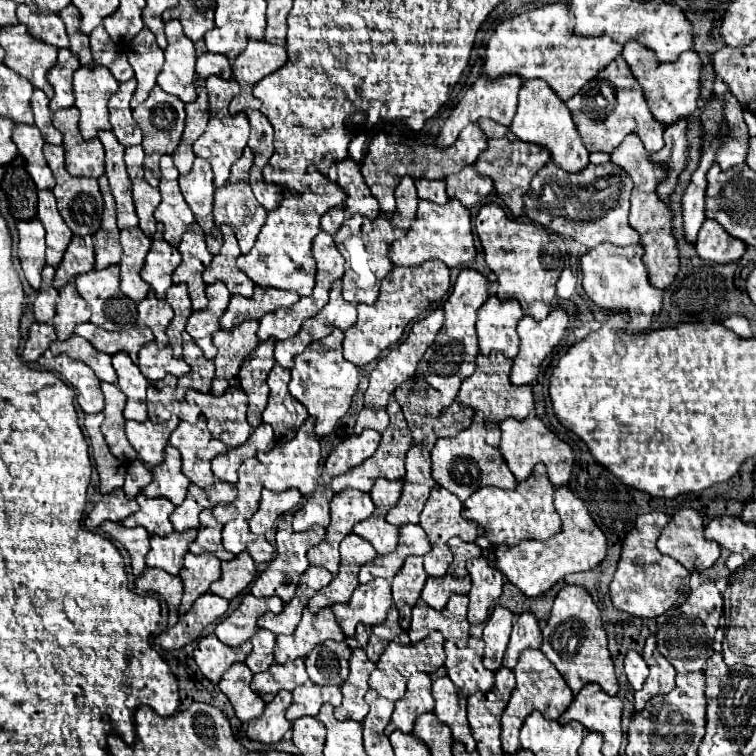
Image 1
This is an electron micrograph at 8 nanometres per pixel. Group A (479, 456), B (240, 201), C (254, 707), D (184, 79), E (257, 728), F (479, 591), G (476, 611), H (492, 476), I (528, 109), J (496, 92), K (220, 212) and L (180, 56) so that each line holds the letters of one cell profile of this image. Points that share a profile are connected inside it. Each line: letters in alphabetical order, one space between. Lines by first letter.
A H
B K
C
D L
E
F G
I
J

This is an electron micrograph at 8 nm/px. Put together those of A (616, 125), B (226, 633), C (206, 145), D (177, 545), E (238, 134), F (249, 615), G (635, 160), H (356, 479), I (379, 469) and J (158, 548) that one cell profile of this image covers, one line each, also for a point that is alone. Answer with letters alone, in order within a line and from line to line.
A
B F
C E
D J
G
H I

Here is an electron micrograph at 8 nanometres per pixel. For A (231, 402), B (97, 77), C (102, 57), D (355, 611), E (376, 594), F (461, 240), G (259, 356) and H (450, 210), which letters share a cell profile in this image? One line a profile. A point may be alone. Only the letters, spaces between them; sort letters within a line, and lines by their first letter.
A
B
C
D E
F H
G

